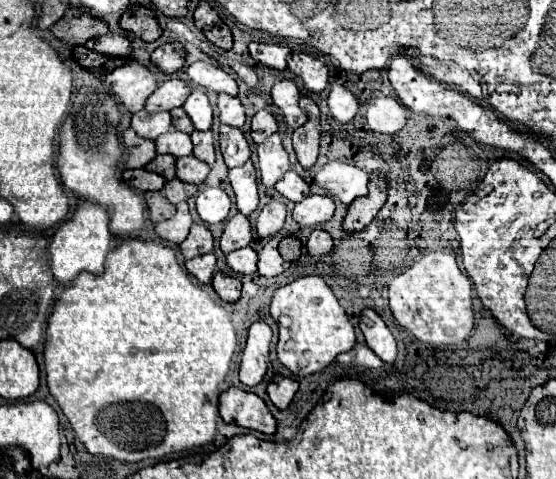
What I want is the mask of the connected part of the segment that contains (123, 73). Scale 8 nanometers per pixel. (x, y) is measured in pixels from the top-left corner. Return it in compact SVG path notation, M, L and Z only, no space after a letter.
M137 62L115 68L103 78L103 82L109 86L109 94L117 102L121 102L131 114L139 112L145 106L147 96L157 88L155 76Z

